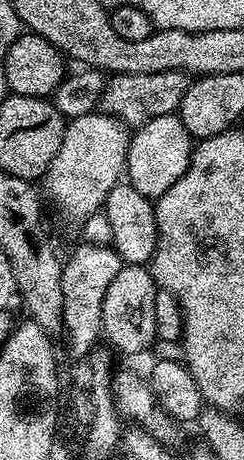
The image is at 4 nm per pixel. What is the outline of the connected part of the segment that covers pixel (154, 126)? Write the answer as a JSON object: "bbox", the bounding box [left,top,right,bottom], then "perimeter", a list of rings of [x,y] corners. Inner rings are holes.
{"bbox":[124,113,195,200],"perimeter":[[[177,113],[156,116],[148,120],[130,134],[130,146],[126,149],[124,171],[128,185],[136,188],[140,196],[151,200],[164,196],[164,192],[168,192],[168,188],[172,188],[172,184],[176,184],[176,180],[180,180],[180,176],[188,172],[194,147],[195,143],[190,137],[188,128],[184,128]]]}

